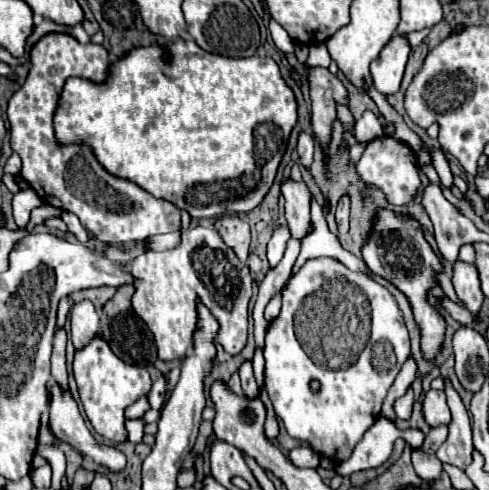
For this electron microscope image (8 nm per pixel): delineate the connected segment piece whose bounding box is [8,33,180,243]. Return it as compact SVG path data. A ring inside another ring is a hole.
M50 33L32 47L30 61L32 61L32 67L30 67L26 83L8 101L10 143L12 143L12 149L22 159L22 171L20 171L22 179L38 193L38 197L44 203L74 213L80 219L80 223L84 225L84 229L90 231L98 241L104 241L104 243L146 241L152 235L178 231L180 229L180 209L178 207L174 207L172 203L166 203L164 199L154 199L154 195L150 195L148 191L142 191L142 187L138 187L136 183L130 183L128 179L118 179L118 177L110 175L98 163L98 159L94 159L94 151L90 145L86 145L86 143L62 145L56 141L52 119L54 119L54 111L58 107L58 97L62 93L66 79L82 77L92 83L104 83L108 79L108 67L110 67L108 51L102 45L94 45L94 43L82 45L70 35Z

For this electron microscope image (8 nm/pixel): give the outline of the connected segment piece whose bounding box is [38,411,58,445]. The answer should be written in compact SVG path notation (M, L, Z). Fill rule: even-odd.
M44 411L42 413L42 425L40 425L40 435L38 435L38 441L44 445L48 445L48 443L58 443L58 439L50 433L50 429L48 429L48 411Z

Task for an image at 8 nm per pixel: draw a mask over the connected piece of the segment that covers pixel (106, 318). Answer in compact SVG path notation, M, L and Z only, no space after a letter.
M122 285L122 287L118 287L116 295L104 305L102 319L100 319L102 337L108 341L108 345L112 347L112 351L120 359L124 359L126 363L132 363L132 365L150 365L150 363L156 361L156 343L154 343L154 337L150 335L148 327L132 311L132 303L130 303L132 295L134 295L134 285Z

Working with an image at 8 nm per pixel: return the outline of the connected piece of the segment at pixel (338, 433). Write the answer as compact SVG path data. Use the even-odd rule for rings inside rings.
M318 257L318 259L312 259L312 261L308 261L294 277L290 277L288 279L288 283L286 283L286 289L284 289L284 297L282 297L282 311L280 311L280 315L270 323L270 327L268 327L268 331L266 331L266 347L264 347L264 359L266 359L266 363L272 363L272 359L282 359L284 357L284 353L308 353L308 357L318 365L318 367L292 367L292 359L290 359L290 367L266 367L264 369L264 387L266 387L266 391L268 391L268 397L270 397L270 401L272 401L272 405L274 405L274 411L276 411L276 415L282 419L282 423L284 423L284 427L286 427L286 431L288 431L288 435L290 437L294 437L294 439L300 439L300 441L308 441L308 445L318 453L318 455L322 455L322 457L332 457L336 463L342 463L342 461L346 461L346 459L350 459L350 455L352 455L352 449L356 447L356 443L362 439L362 435L364 435L364 431L368 431L374 423L376 423L376 419L378 419L378 415L380 415L380 407L382 407L382 401L384 401L384 397L386 397L386 391L390 389L390 385L394 383L394 379L396 379L396 375L400 373L400 369L402 369L402 365L404 365L404 361L410 357L410 339L408 339L408 329L406 329L406 323L404 323L404 319L402 319L402 313L400 313L400 309L398 309L398 305L396 305L396 301L394 301L394 297L380 285L380 283L376 283L374 279L370 279L368 275L364 275L364 273L356 273L356 271L350 271L348 267L344 267L340 261L336 261L336 259L328 259L328 257ZM298 319L308 319L308 335L300 329L300 327L296 327L300 321ZM310 381L318 381L320 383L320 389L318 391L312 391L312 387L310 387Z

